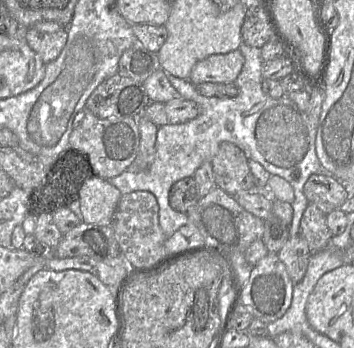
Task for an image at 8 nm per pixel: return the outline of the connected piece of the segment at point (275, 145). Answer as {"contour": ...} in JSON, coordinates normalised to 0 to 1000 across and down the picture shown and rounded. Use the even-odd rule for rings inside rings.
{"contour":[[[684,121],[675,144],[692,178],[664,233],[675,256],[664,282],[573,276],[531,227],[472,213],[477,239],[511,282],[559,299],[562,330],[523,353],[446,365],[441,448],[421,483],[401,491],[359,483],[336,503],[302,517],[336,543],[342,560],[376,549],[429,555],[449,592],[449,647],[469,681],[483,678],[531,635],[525,612],[494,606],[477,586],[483,534],[517,511],[545,509],[573,466],[596,466],[627,408],[664,414],[695,440],[701,460],[726,463],[766,503],[791,506],[822,529],[831,543],[831,578],[825,580],[828,629],[819,678],[847,675],[847,635],[873,586],[859,555],[859,532],[876,503],[912,489],[893,445],[895,365],[879,356],[867,325],[850,319],[811,270],[774,284],[743,264],[746,178],[734,138],[709,135]]]}

